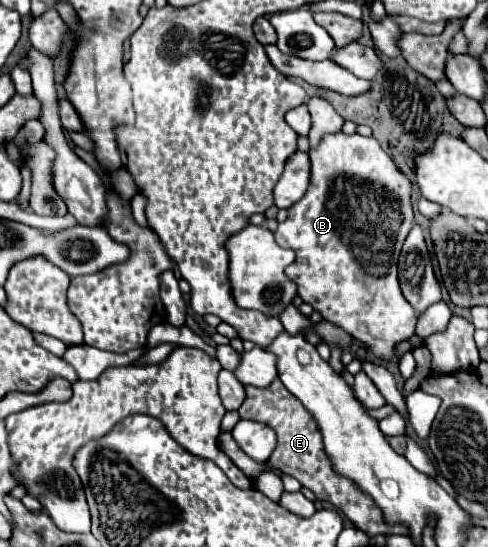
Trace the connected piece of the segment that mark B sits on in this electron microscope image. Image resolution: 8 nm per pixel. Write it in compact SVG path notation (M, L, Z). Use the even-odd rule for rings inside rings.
M343 132L325 136L319 148L309 150L309 158L309 188L305 196L289 208L287 220L281 222L275 232L277 244L281 248L291 248L297 254L285 274L297 284L297 294L303 302L309 302L315 310L319 310L325 320L341 326L361 344L367 344L379 358L391 358L397 342L415 334L417 324L417 314L403 296L397 274L401 246L415 224L411 182L373 136L367 138Z

